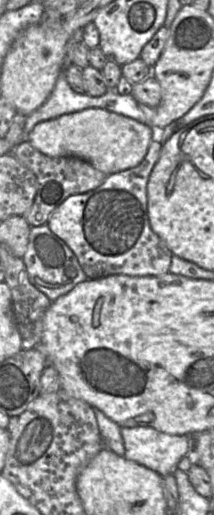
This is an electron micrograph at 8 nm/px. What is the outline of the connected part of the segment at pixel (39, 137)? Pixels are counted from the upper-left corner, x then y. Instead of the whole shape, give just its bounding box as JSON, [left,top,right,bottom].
[28,108,158,175]

